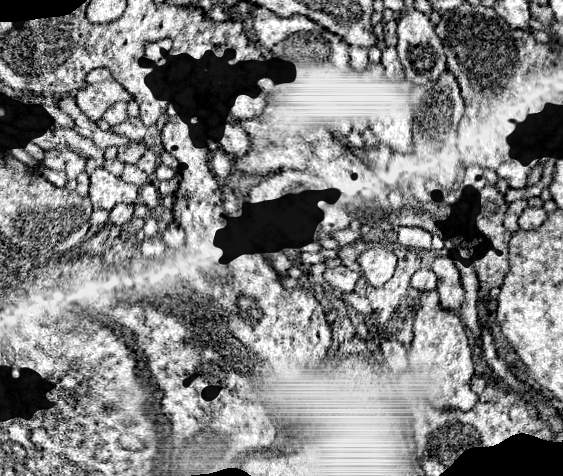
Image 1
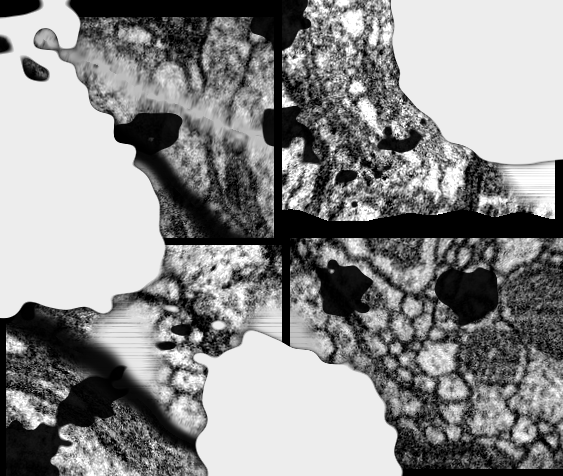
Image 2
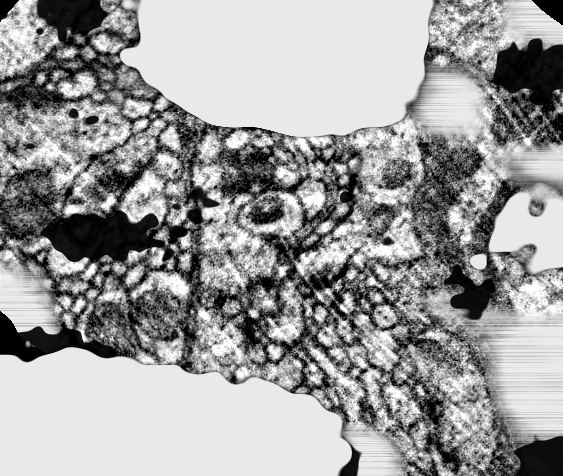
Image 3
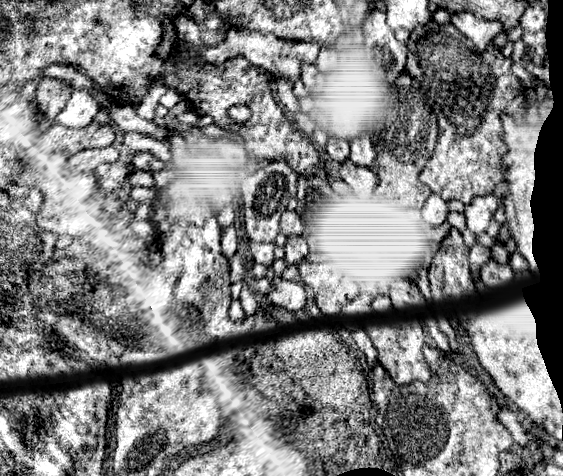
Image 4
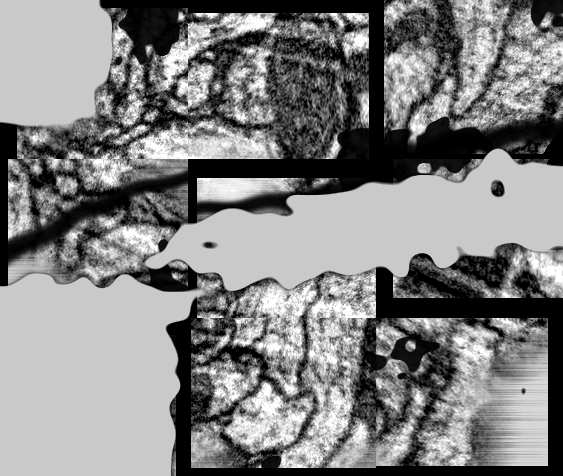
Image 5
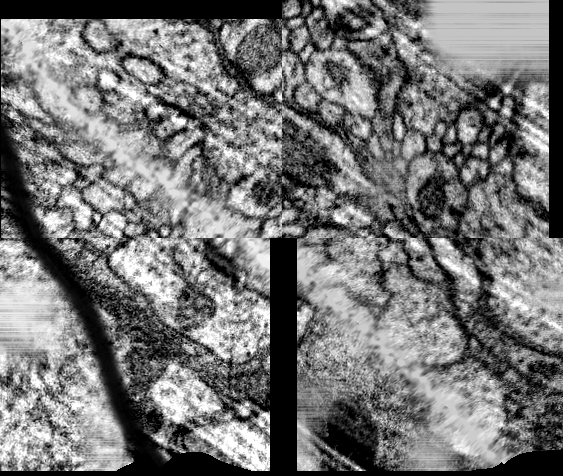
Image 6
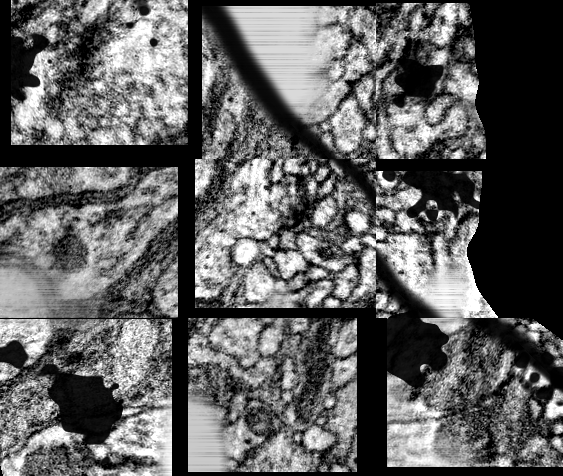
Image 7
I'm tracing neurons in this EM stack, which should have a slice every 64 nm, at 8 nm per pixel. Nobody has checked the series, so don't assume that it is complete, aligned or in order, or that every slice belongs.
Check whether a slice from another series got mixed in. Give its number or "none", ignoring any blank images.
5

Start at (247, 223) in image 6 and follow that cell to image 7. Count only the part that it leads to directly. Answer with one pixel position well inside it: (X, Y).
(287, 263)

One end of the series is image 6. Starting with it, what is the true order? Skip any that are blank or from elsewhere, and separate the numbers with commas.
6, 3, 1, 2, 4, 7

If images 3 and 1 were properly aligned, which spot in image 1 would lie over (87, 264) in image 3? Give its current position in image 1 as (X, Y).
(397, 39)

